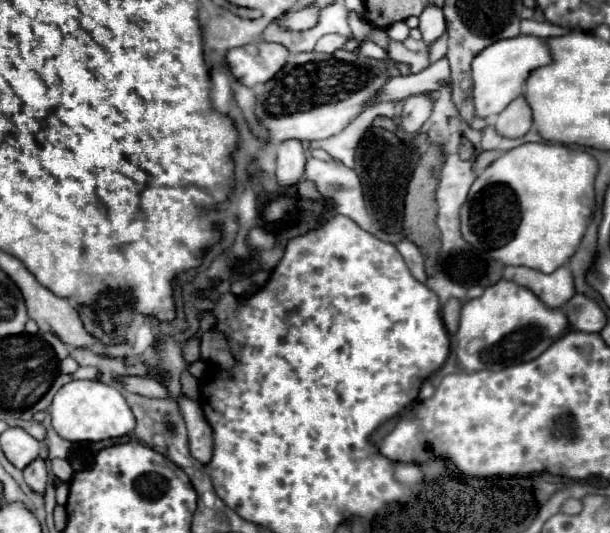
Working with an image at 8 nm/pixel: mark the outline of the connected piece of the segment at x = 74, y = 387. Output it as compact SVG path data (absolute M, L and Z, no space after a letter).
M71 380L53 398L49 406L55 432L69 442L97 442L105 438L119 438L131 434L135 416L121 392L99 380Z

